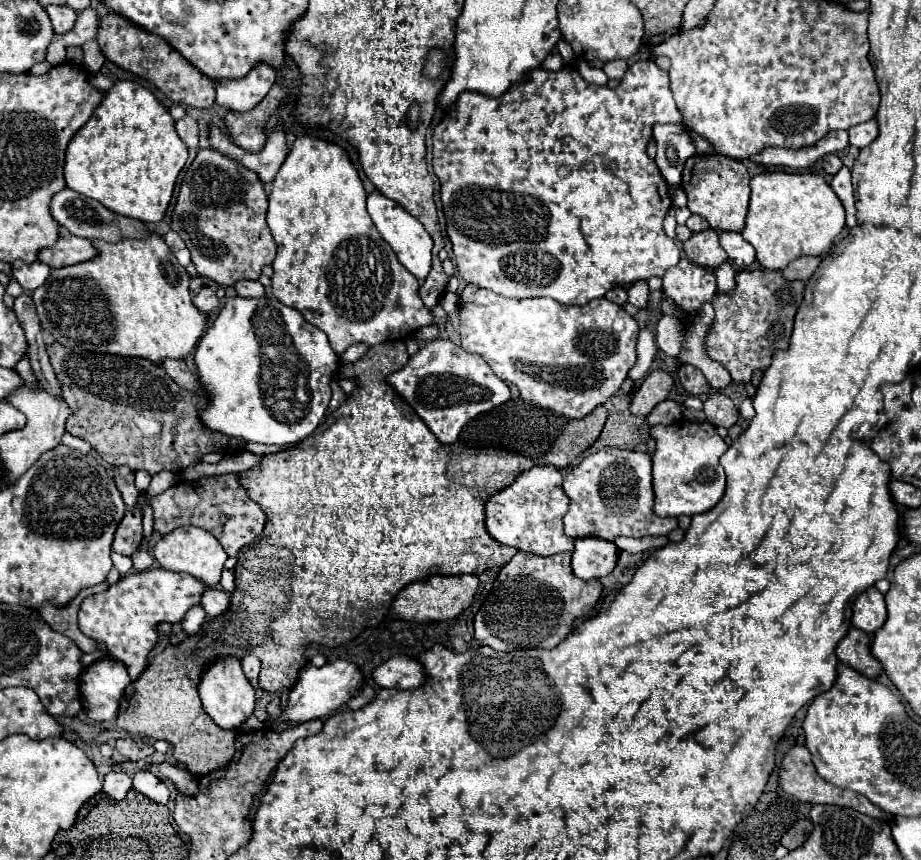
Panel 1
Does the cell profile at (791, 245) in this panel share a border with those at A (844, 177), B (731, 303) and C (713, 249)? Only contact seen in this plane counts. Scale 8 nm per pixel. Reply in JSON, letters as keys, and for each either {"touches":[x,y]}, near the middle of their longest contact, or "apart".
{"A":{"touches":[840,201]},"B":{"touches":[767,269]},"C":"apart"}

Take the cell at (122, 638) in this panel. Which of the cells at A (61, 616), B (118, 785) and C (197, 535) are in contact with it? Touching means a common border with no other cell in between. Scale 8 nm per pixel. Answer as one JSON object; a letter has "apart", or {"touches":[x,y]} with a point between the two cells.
{"A":{"touches":[78,610]},"B":"apart","C":{"touches":[183,572]}}

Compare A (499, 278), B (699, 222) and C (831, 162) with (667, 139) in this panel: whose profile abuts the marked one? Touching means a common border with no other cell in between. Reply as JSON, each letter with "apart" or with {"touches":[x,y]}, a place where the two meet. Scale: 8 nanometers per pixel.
{"A":{"touches":[665,123]},"B":"apart","C":"apart"}

